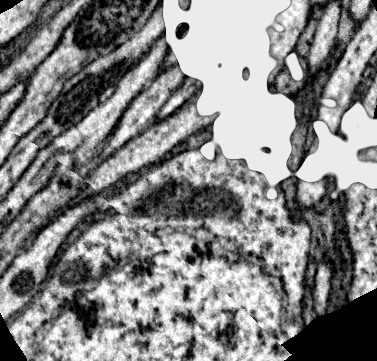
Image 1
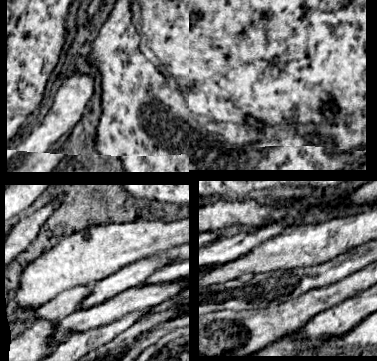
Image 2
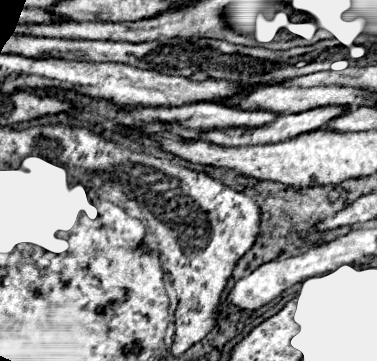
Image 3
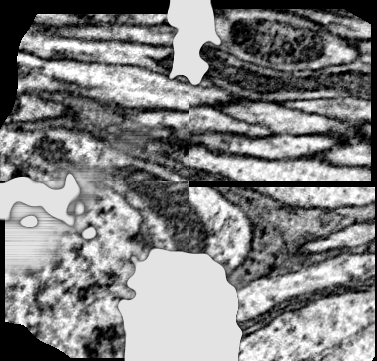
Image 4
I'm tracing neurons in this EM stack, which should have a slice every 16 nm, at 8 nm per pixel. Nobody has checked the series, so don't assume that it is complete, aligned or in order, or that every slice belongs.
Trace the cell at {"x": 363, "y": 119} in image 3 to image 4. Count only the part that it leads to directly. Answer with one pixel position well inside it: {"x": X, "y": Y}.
{"x": 364, "y": 152}

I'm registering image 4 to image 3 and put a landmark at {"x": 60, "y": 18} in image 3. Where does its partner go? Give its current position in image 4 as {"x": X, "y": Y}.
{"x": 77, "y": 20}

